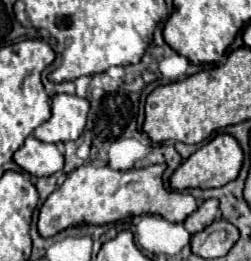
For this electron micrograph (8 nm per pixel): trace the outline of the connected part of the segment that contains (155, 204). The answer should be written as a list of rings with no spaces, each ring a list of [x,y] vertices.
[[[86,163],[76,171],[72,171],[66,177],[66,181],[44,201],[44,205],[40,207],[38,231],[42,237],[52,237],[72,225],[80,223],[106,225],[146,213],[160,215],[172,223],[184,223],[184,219],[192,211],[196,211],[198,203],[190,193],[168,191],[162,181],[164,171],[166,171],[164,163],[128,171],[116,171],[100,163]]]

